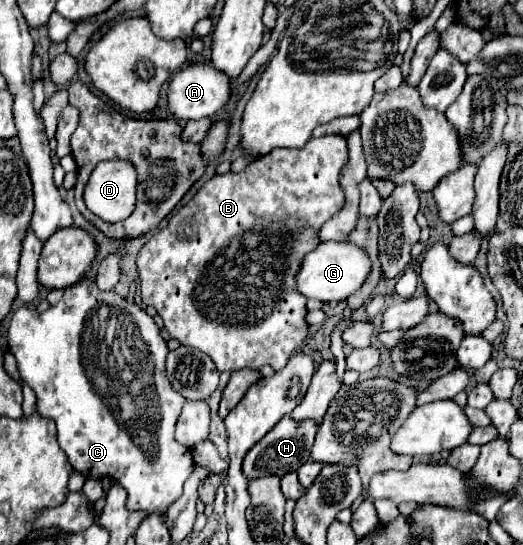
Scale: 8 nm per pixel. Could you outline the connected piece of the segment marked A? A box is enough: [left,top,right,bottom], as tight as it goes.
[168,65,230,121]

